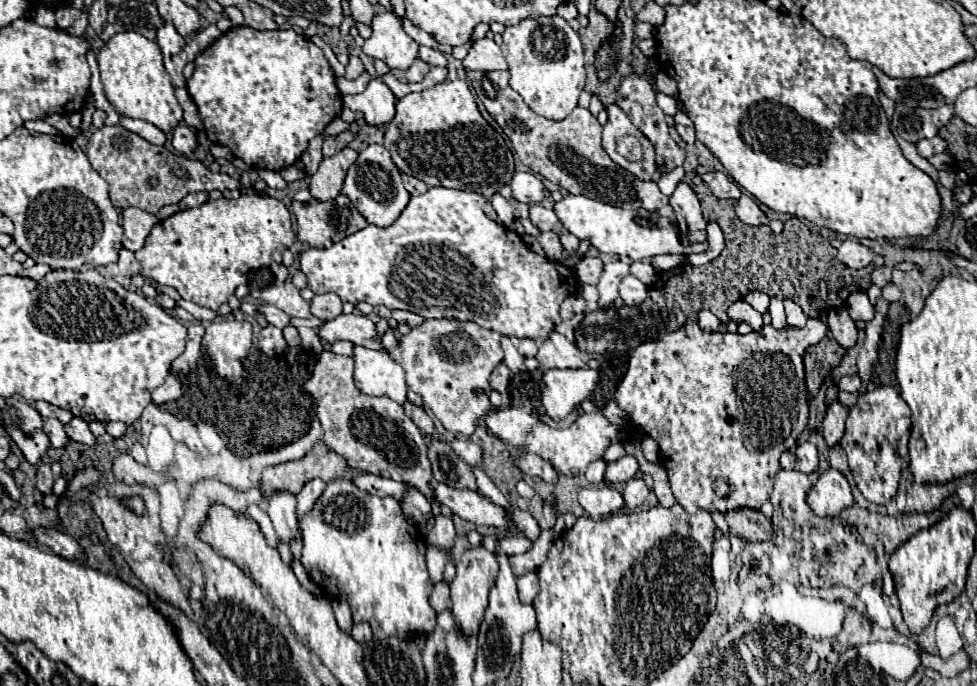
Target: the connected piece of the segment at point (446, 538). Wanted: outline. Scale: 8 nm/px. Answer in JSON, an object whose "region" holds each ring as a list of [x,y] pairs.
{"region":[[[442,514],[435,517],[435,524],[428,532],[428,540],[438,548],[450,548],[455,541],[456,531],[451,518]]]}

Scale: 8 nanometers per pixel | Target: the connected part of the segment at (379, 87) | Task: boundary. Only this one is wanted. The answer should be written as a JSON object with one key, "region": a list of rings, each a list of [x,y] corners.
{"region":[[[372,78],[362,94],[344,96],[344,106],[348,106],[354,112],[356,110],[364,112],[364,122],[370,126],[390,122],[396,114],[394,104],[396,98],[392,90],[380,78]]]}

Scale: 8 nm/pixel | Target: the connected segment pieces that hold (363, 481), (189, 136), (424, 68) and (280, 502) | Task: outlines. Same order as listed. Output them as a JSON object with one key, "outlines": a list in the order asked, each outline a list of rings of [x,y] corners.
{"outlines":[[[[360,472],[360,474],[354,474],[352,482],[360,488],[360,490],[366,490],[370,494],[376,494],[380,498],[384,496],[394,496],[398,500],[402,500],[404,492],[406,492],[406,486],[402,482],[394,482],[390,478],[382,478],[382,476],[374,476],[374,474],[368,474],[368,472]]],[[[178,124],[172,132],[172,146],[176,148],[176,152],[180,154],[190,154],[194,152],[194,148],[198,146],[196,142],[196,134],[192,128],[188,128],[186,124]]],[[[416,58],[414,64],[406,70],[406,78],[408,78],[408,82],[420,82],[428,74],[428,70],[430,70],[430,66],[424,64],[420,58]]],[[[274,492],[268,496],[268,516],[282,542],[300,536],[296,518],[296,496],[292,492]]]]}

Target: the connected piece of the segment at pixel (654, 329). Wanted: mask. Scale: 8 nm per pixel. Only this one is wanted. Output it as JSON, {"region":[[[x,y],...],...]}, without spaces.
{"region":[[[688,176],[684,178],[684,182],[688,182],[690,188],[696,192],[708,220],[718,222],[718,226],[724,230],[724,252],[716,260],[700,268],[682,264],[674,270],[662,272],[658,280],[650,284],[648,298],[640,306],[622,306],[620,310],[600,308],[596,312],[588,312],[576,328],[576,346],[580,350],[600,354],[616,344],[624,344],[632,350],[644,342],[658,340],[664,334],[680,328],[680,310],[686,314],[688,320],[696,320],[700,310],[710,310],[720,318],[722,324],[726,324],[728,306],[754,290],[776,298],[790,298],[800,304],[808,316],[826,322],[826,318],[822,318],[822,312],[846,306],[848,296],[852,294],[852,284],[856,284],[856,292],[866,292],[872,286],[870,272],[876,268],[874,264],[852,272],[848,266],[836,260],[836,250],[830,246],[830,242],[826,242],[822,236],[814,236],[798,218],[790,218],[780,234],[774,234],[770,226],[746,226],[734,214],[734,200],[718,200],[706,184],[694,186]]]}

